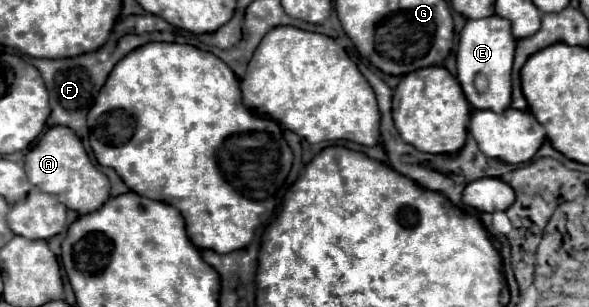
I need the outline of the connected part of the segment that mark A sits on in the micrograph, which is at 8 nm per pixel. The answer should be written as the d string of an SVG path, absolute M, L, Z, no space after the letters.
M51 127L43 133L25 155L25 173L37 189L61 197L67 209L79 215L97 211L109 197L109 179L91 163L81 139L69 127Z

